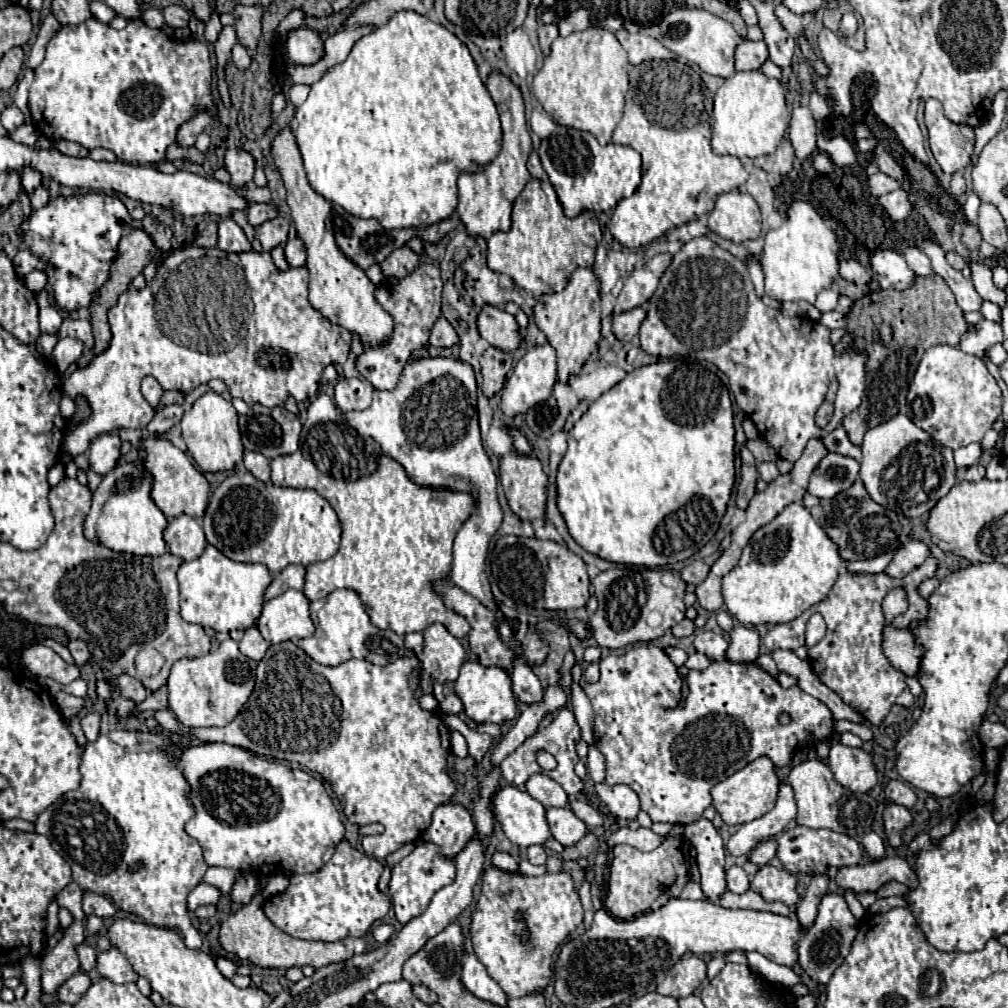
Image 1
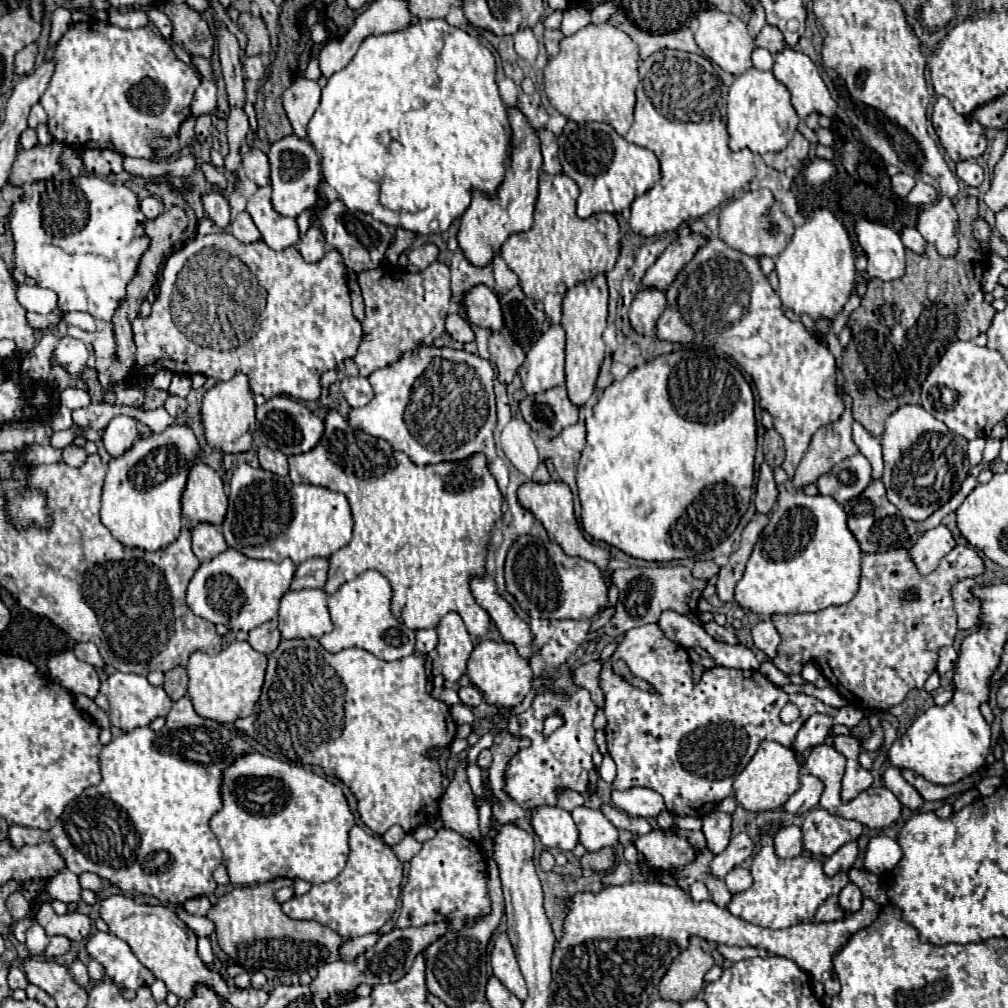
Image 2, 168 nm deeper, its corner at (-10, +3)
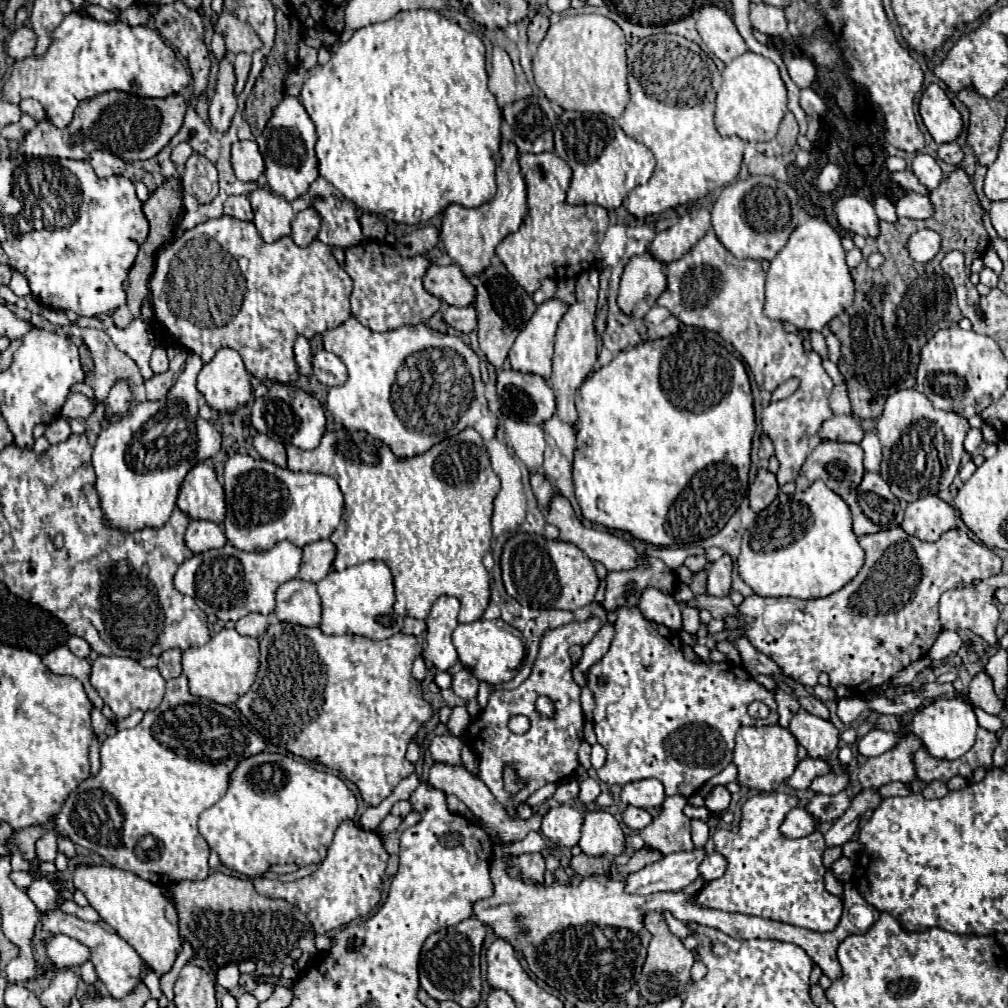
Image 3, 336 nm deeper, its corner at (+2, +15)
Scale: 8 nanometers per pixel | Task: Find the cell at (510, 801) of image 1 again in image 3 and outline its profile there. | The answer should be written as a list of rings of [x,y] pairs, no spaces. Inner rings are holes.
[[[560,805],[550,809],[542,821],[542,835],[560,847],[574,847],[580,841],[580,827],[584,823],[584,811],[572,805]]]

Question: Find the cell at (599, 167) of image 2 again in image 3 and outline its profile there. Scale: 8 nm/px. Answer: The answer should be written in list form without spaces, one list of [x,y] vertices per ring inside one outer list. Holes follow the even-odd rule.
[[[564,111],[554,131],[554,151],[572,167],[572,183],[568,189],[570,205],[600,205],[604,209],[618,209],[626,195],[636,187],[648,183],[654,173],[652,151],[628,137],[620,125],[608,115]]]

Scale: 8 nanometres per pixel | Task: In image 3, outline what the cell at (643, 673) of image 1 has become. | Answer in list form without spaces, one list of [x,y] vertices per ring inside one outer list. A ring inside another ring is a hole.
[[[622,607],[618,611],[618,619],[616,619],[616,637],[610,645],[610,651],[596,663],[590,667],[590,681],[588,681],[588,687],[594,695],[594,701],[596,701],[596,707],[594,707],[594,729],[596,729],[596,735],[598,735],[598,743],[606,749],[608,753],[608,761],[604,767],[598,769],[598,777],[600,781],[608,783],[608,785],[626,785],[626,783],[632,783],[632,781],[640,781],[640,779],[650,779],[650,777],[656,777],[664,783],[666,787],[666,795],[694,795],[698,793],[698,789],[714,775],[718,775],[730,761],[732,761],[732,753],[734,753],[734,735],[736,731],[742,727],[742,725],[776,725],[778,723],[778,713],[776,713],[776,701],[774,701],[774,693],[764,689],[760,683],[756,683],[756,679],[752,679],[746,669],[742,665],[734,665],[732,661],[724,661],[724,663],[704,663],[704,661],[686,661],[684,657],[682,659],[674,659],[676,655],[682,653],[682,645],[678,645],[678,639],[676,639],[676,633],[672,633],[668,627],[664,625],[658,625],[658,623],[652,623],[648,619],[644,619],[644,615],[640,613],[638,607]],[[752,701],[762,701],[768,705],[770,709],[770,715],[766,719],[754,719],[748,715],[748,705]]]

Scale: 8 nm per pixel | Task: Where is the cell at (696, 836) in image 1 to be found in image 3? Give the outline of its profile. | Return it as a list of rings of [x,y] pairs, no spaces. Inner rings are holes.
[[[718,785],[714,787],[708,797],[706,797],[706,807],[712,811],[712,813],[722,813],[730,803],[730,791],[726,789],[726,785]]]

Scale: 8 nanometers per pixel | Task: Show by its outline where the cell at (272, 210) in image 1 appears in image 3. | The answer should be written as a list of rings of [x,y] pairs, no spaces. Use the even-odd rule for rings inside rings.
[[[284,95],[284,99],[274,107],[274,113],[266,129],[262,131],[260,137],[256,137],[256,143],[266,163],[266,177],[270,189],[282,195],[286,201],[302,197],[308,191],[310,183],[318,179],[318,159],[314,153],[316,131],[310,115],[306,113],[298,97]]]

